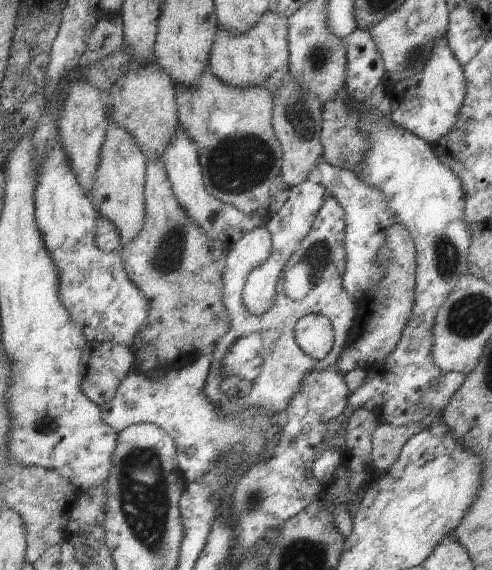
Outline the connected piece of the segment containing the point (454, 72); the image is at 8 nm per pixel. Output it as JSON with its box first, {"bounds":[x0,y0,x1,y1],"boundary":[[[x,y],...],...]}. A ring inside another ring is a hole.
{"bounds":[390,36,467,144],"boundary":[[[447,36],[438,42],[425,71],[406,79],[402,84],[405,98],[396,98],[390,114],[396,125],[412,131],[431,144],[444,139],[457,127],[467,95],[465,68],[457,56],[454,56]]]}

